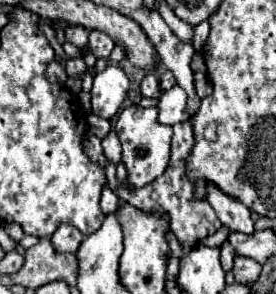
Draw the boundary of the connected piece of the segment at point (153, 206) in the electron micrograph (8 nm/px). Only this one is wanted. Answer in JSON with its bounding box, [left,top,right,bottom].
[106,121,220,247]

